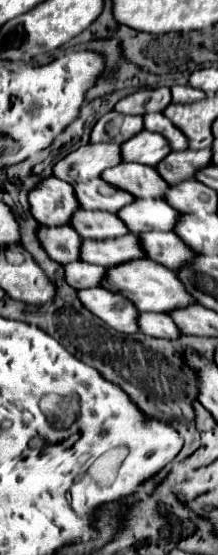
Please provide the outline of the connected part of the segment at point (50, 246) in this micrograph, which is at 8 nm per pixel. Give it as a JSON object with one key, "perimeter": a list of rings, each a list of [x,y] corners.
{"perimeter":[[[69,225],[39,227],[37,239],[41,239],[41,247],[45,249],[45,253],[61,265],[79,259],[81,237],[75,231],[71,231]]]}

